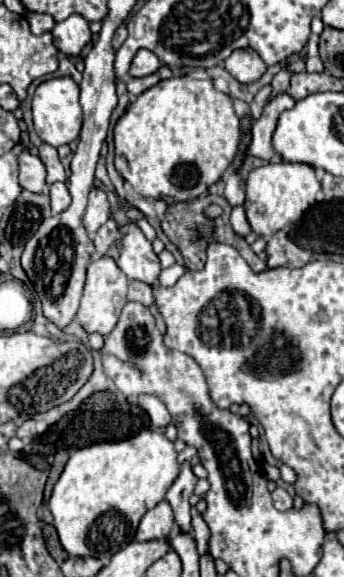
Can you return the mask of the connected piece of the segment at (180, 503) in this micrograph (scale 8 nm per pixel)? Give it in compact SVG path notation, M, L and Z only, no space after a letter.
M185 461L181 465L179 477L173 481L173 485L169 487L169 491L165 495L165 499L173 507L175 521L177 521L181 531L191 531L191 505L189 505L189 497L193 495L195 483L197 483L197 477L191 471L191 463Z

